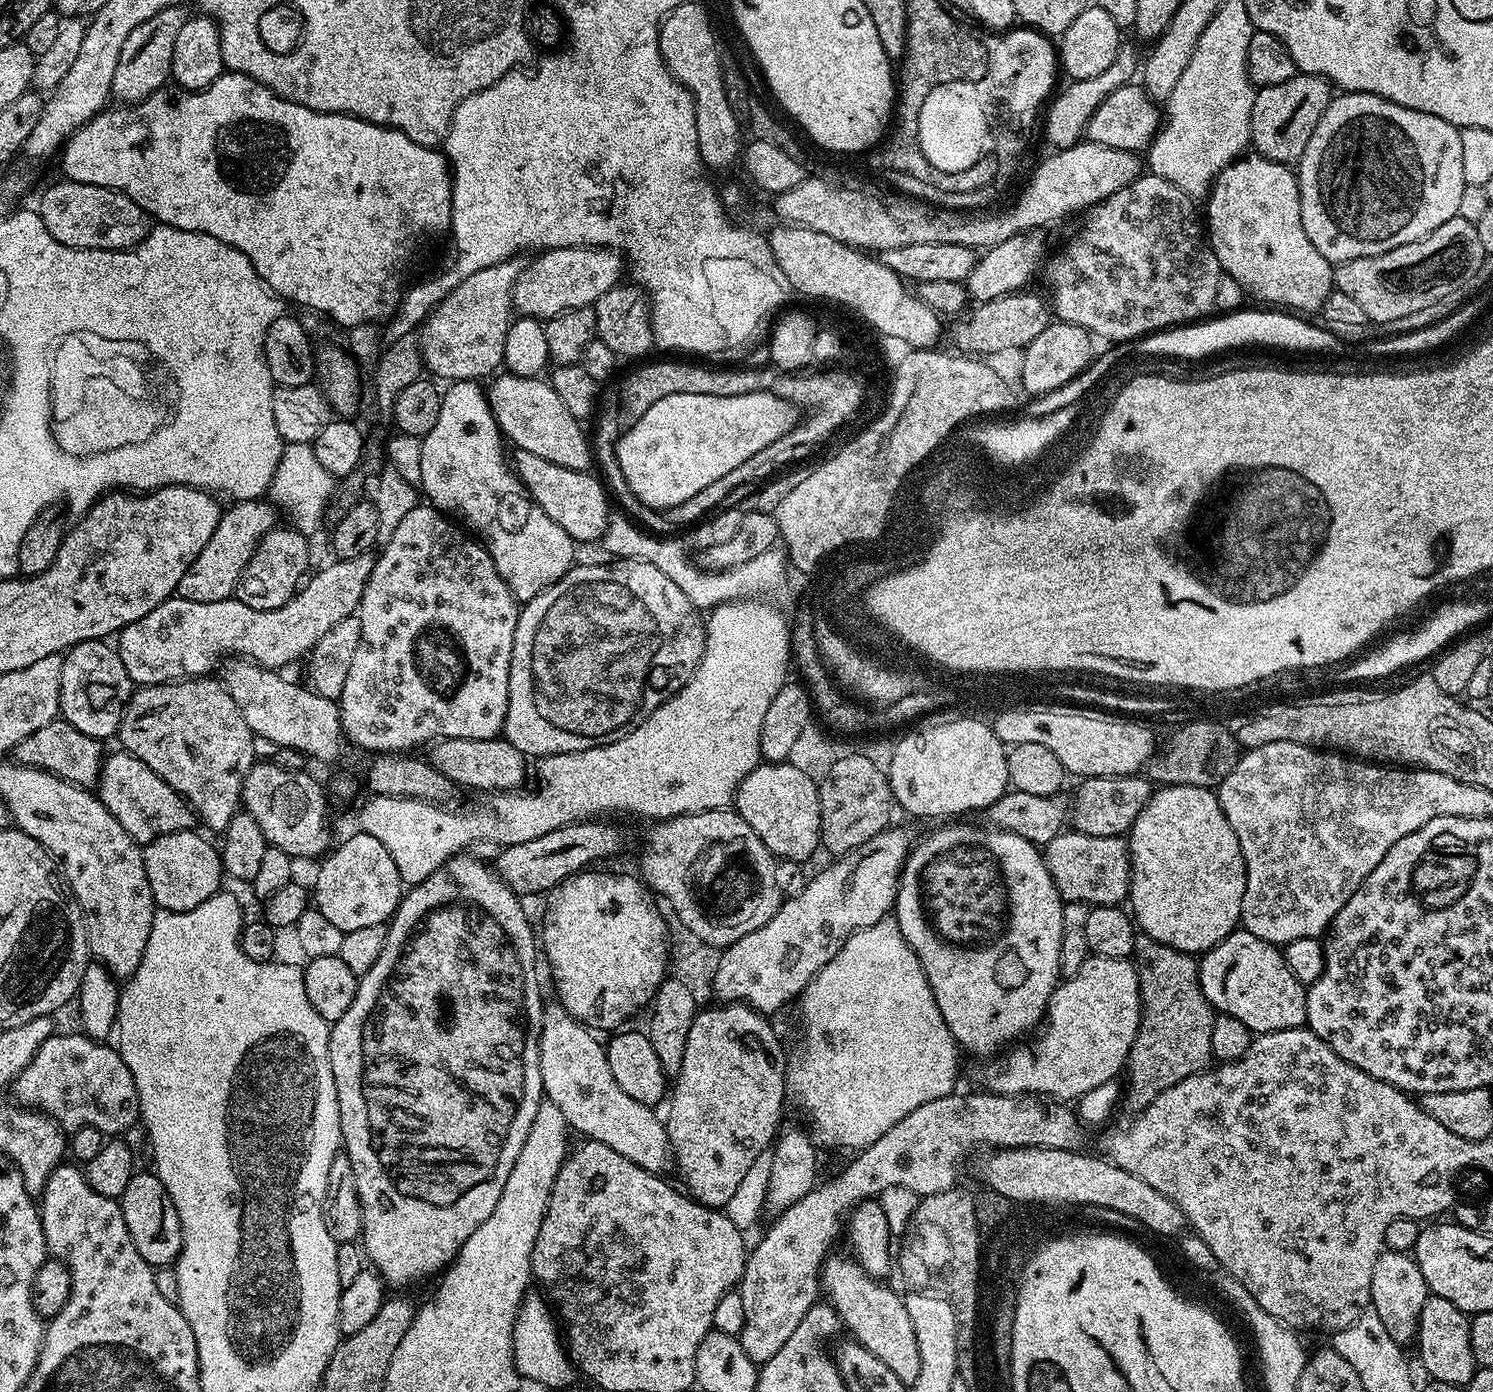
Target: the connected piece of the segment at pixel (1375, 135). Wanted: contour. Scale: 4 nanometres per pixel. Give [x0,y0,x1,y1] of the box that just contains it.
[1298,92,1465,265]

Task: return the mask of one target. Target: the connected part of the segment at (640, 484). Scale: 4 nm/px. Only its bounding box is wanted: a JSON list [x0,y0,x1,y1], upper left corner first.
[616,390,798,510]

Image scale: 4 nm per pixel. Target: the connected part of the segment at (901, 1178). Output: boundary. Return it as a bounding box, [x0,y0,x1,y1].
[738,1090,1082,1366]

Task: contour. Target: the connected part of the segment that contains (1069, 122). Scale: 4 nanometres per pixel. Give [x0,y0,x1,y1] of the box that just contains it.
[1042,42,1141,150]

